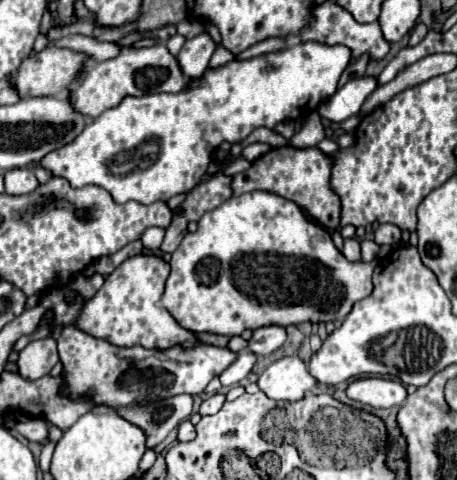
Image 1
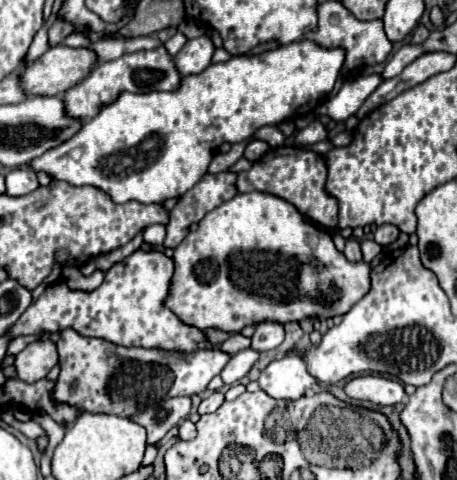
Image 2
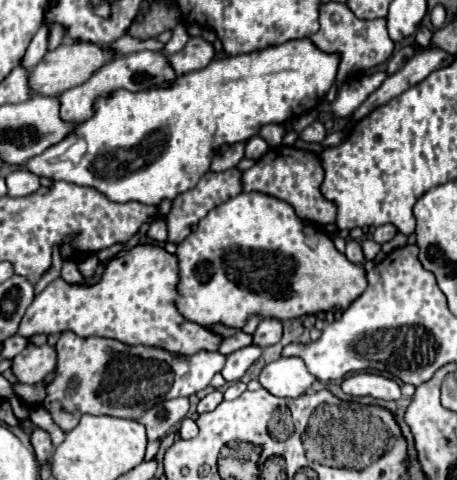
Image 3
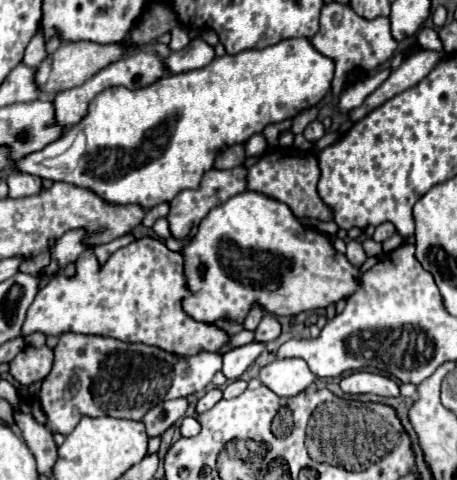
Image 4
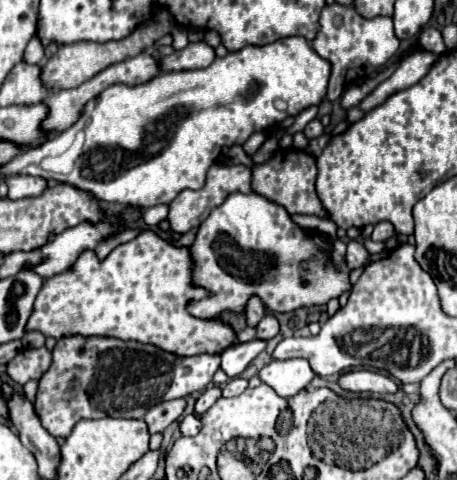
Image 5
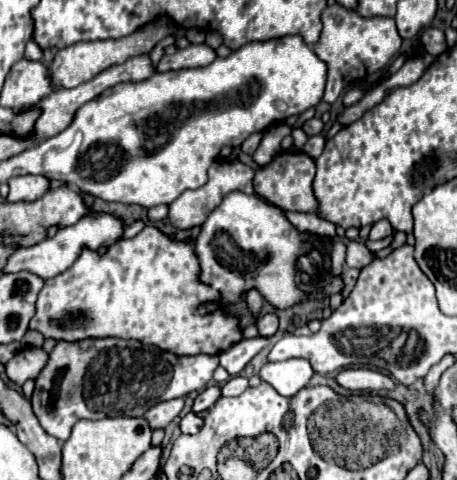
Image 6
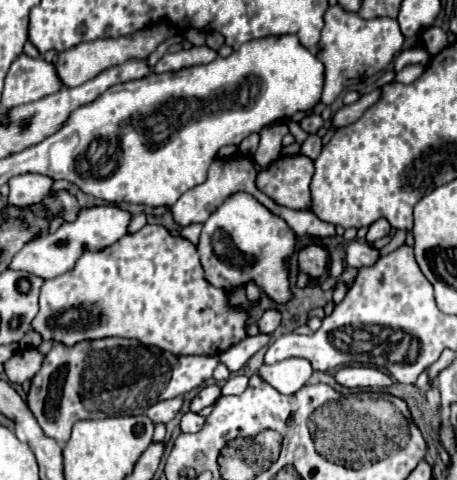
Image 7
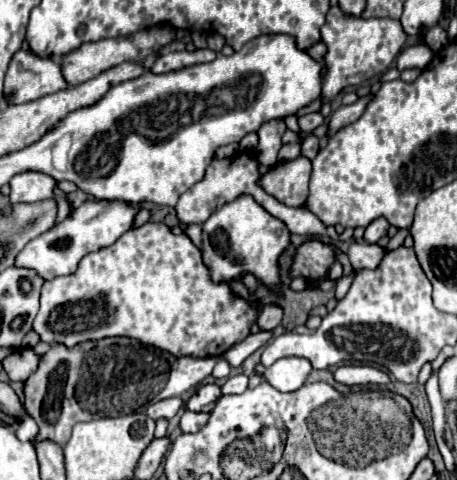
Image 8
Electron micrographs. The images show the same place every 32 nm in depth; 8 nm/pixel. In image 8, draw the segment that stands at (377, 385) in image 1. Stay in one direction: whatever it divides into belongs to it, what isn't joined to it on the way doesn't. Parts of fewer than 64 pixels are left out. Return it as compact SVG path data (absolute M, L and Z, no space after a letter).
M344 364L334 370L334 378L340 384L346 386L366 386L366 384L380 384L386 386L390 382L390 376L374 366L354 366Z

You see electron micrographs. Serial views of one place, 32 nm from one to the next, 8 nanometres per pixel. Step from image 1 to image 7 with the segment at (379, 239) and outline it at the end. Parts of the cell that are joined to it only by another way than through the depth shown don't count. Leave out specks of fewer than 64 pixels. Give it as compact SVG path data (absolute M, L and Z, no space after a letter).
M380 218L380 220L376 220L376 222L370 226L370 230L368 230L368 234L366 234L366 240L368 240L368 242L380 240L380 238L388 236L388 234L390 234L390 230L392 230L392 226L388 224L388 220Z

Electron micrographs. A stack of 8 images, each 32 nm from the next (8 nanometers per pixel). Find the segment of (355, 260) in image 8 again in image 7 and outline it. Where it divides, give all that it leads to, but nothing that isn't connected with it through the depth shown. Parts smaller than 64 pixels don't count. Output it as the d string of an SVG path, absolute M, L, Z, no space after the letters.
M358 240L348 242L346 266L350 266L350 268L364 268L364 266L372 266L378 258L380 258L378 250L370 248L366 242L358 242Z

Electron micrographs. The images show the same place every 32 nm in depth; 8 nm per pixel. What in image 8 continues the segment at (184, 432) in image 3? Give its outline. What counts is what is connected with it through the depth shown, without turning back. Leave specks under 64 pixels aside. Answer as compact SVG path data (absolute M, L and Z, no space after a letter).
M186 410L186 412L182 414L180 428L182 428L182 432L198 432L206 422L208 422L208 414Z

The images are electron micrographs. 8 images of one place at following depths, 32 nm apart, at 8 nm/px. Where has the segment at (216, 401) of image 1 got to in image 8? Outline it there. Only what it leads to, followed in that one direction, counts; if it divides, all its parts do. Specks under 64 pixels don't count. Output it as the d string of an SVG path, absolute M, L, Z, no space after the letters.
M206 384L206 386L202 386L202 388L188 400L186 408L192 410L192 412L202 412L208 404L216 402L220 396L222 396L222 394L220 394L220 386L216 386L216 384Z

